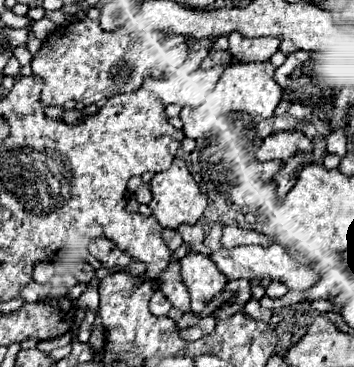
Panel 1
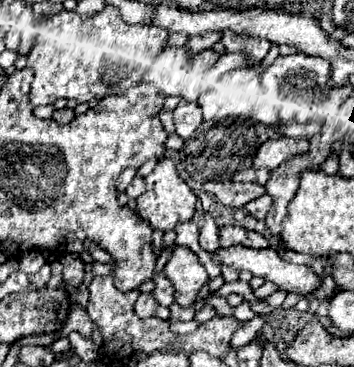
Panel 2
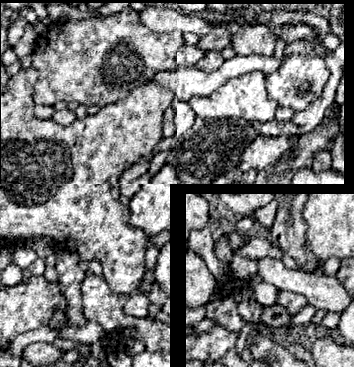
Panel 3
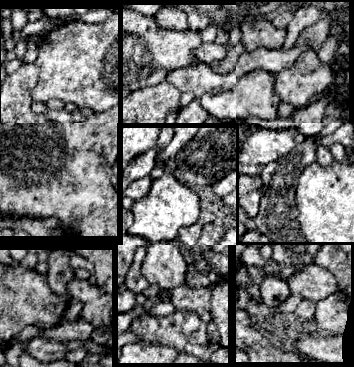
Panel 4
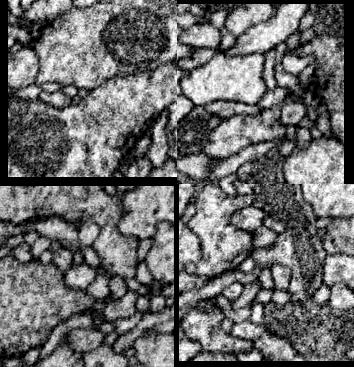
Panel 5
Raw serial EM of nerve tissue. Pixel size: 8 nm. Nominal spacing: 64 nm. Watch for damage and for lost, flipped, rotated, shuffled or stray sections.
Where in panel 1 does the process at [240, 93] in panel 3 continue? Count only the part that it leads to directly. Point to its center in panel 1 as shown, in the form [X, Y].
[251, 87]

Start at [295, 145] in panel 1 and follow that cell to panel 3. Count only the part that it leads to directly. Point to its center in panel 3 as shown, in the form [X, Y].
[265, 150]

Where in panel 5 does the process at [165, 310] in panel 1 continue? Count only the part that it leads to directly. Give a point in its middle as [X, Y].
[126, 307]

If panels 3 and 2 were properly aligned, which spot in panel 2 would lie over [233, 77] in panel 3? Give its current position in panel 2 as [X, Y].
[227, 75]

